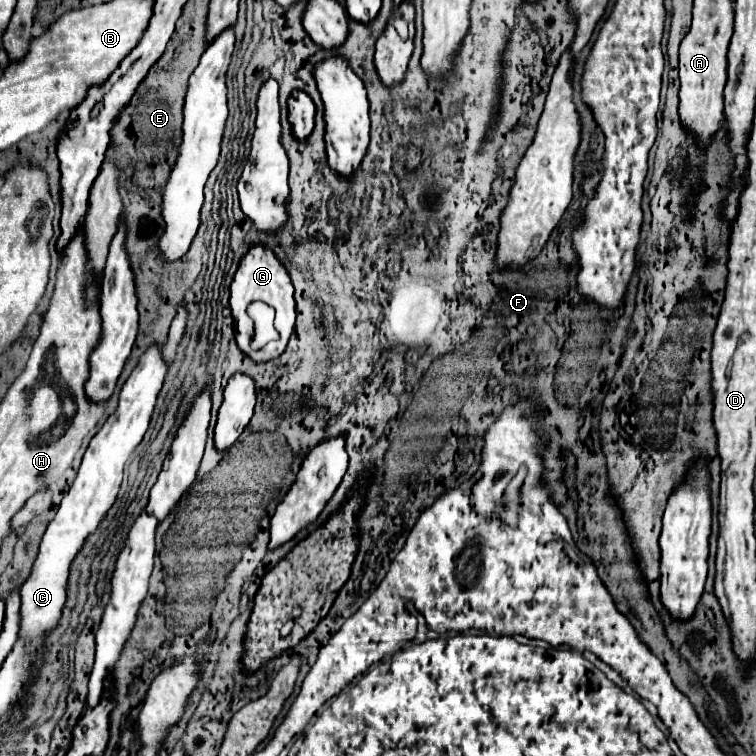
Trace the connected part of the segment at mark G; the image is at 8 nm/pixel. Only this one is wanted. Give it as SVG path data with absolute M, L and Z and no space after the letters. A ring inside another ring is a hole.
M255 245L255 247L249 249L249 253L243 257L243 261L241 261L241 265L235 273L235 279L231 283L231 311L233 311L233 317L247 317L245 309L251 301L263 301L277 311L275 329L279 331L279 341L269 343L259 351L249 351L249 339L247 337L241 337L241 339L237 337L237 345L255 363L267 363L267 361L277 359L285 351L287 341L289 341L289 337L293 333L293 327L295 327L297 311L295 311L295 299L293 299L293 285L291 285L291 279L289 279L285 267L281 265L281 261L277 261L273 257L273 253L269 253L269 249L265 249L261 245Z

